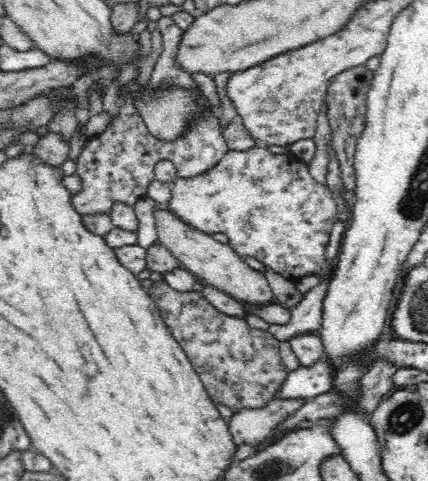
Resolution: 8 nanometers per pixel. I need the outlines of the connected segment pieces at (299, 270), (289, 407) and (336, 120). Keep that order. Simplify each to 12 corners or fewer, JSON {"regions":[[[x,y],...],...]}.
{"regions":[[[256,146],[165,206],[288,280],[326,275],[327,185]],[[274,398],[227,422],[237,446],[257,446],[310,398]],[[365,64],[328,86],[331,143],[355,196],[355,149],[375,71]]]}

